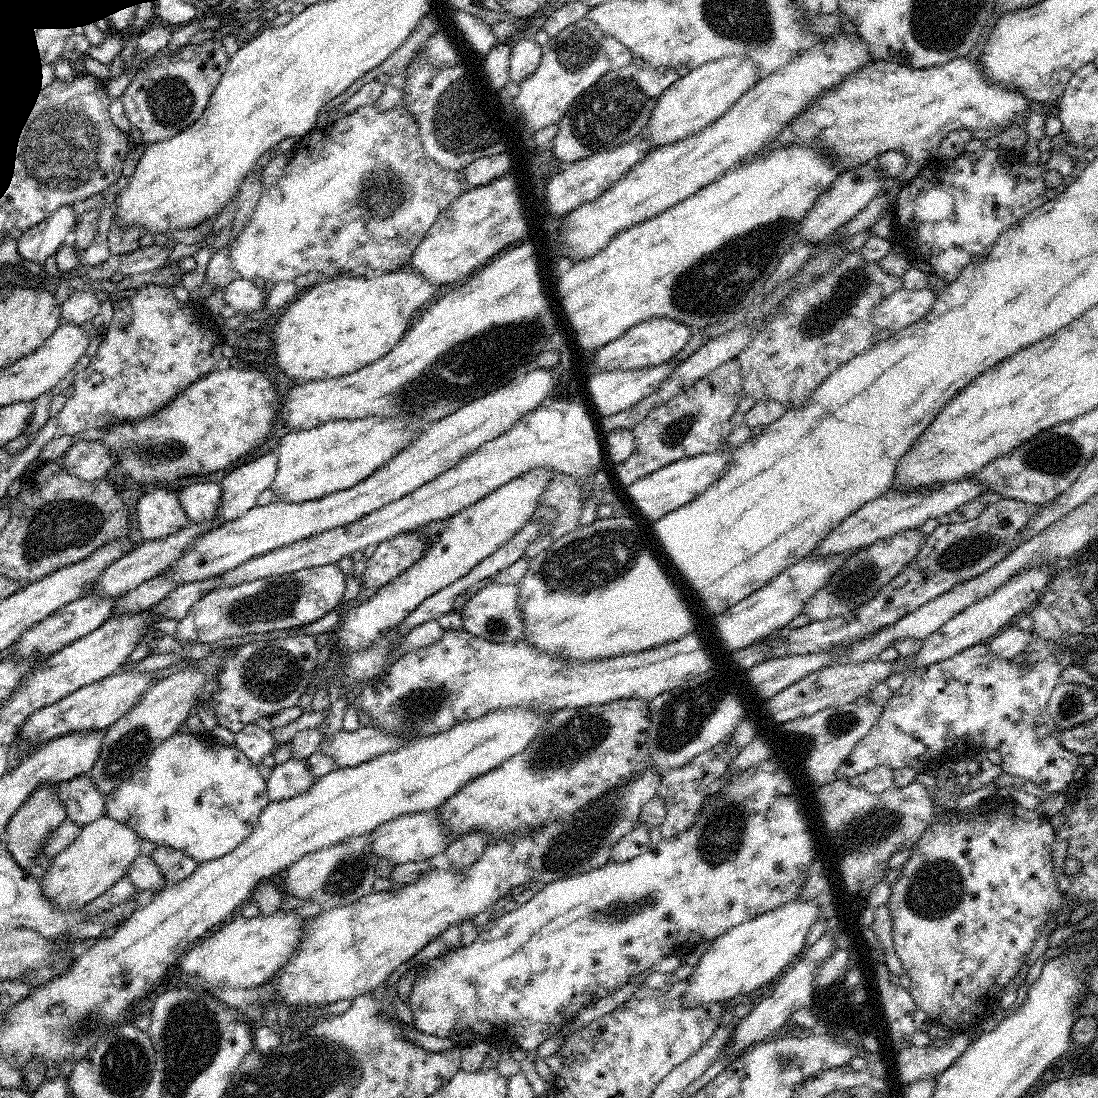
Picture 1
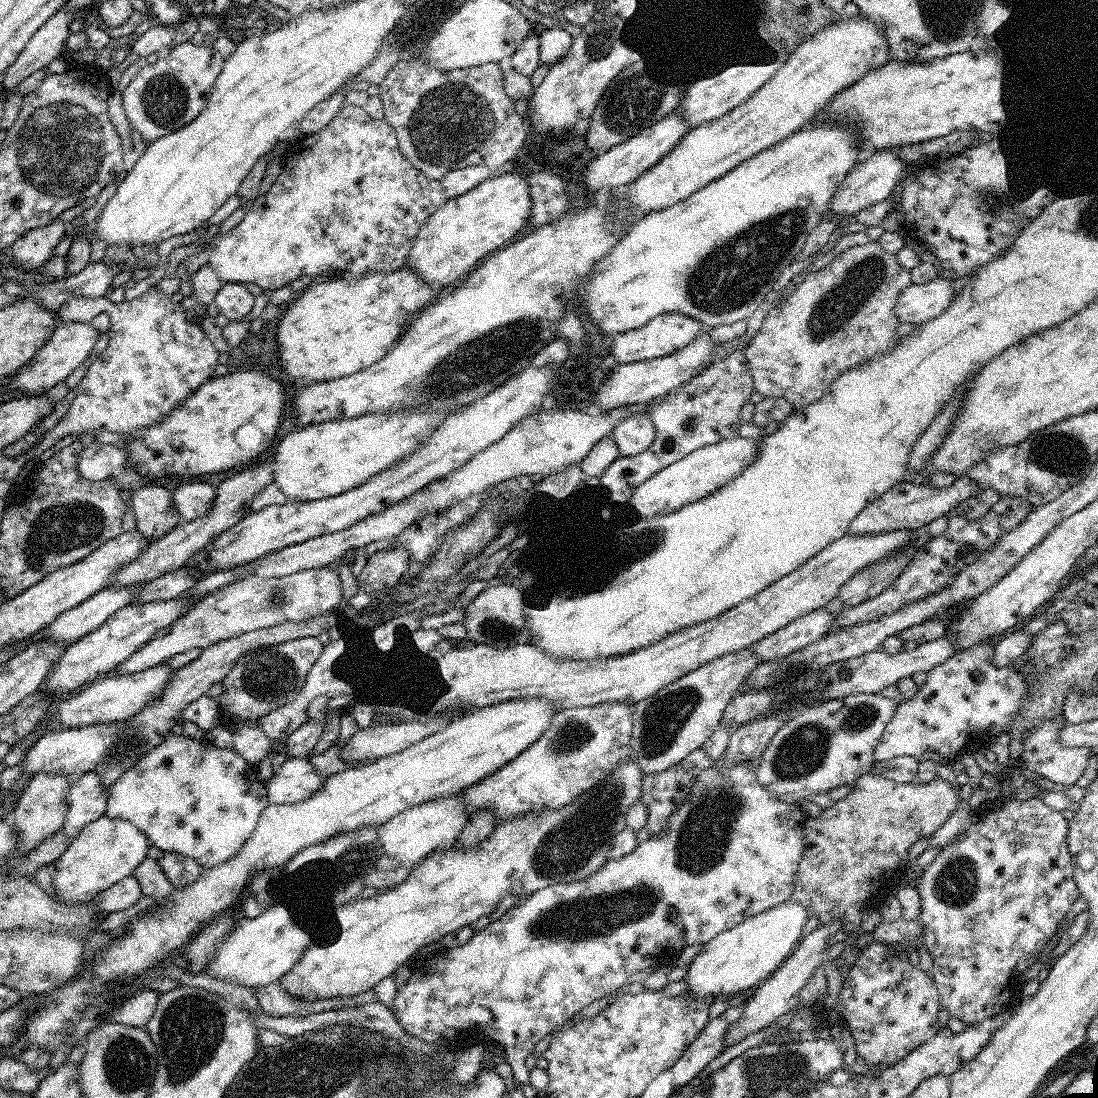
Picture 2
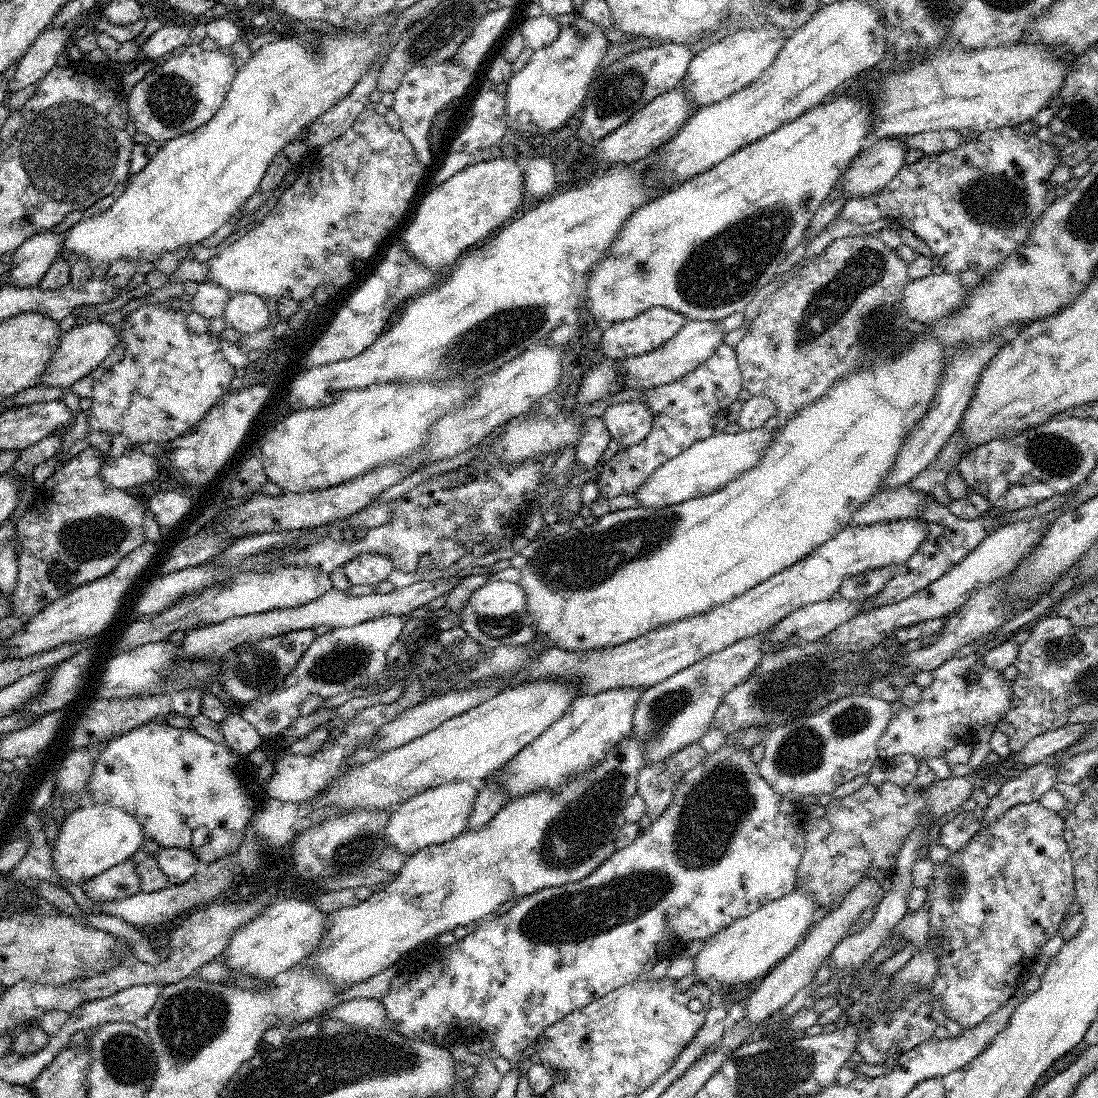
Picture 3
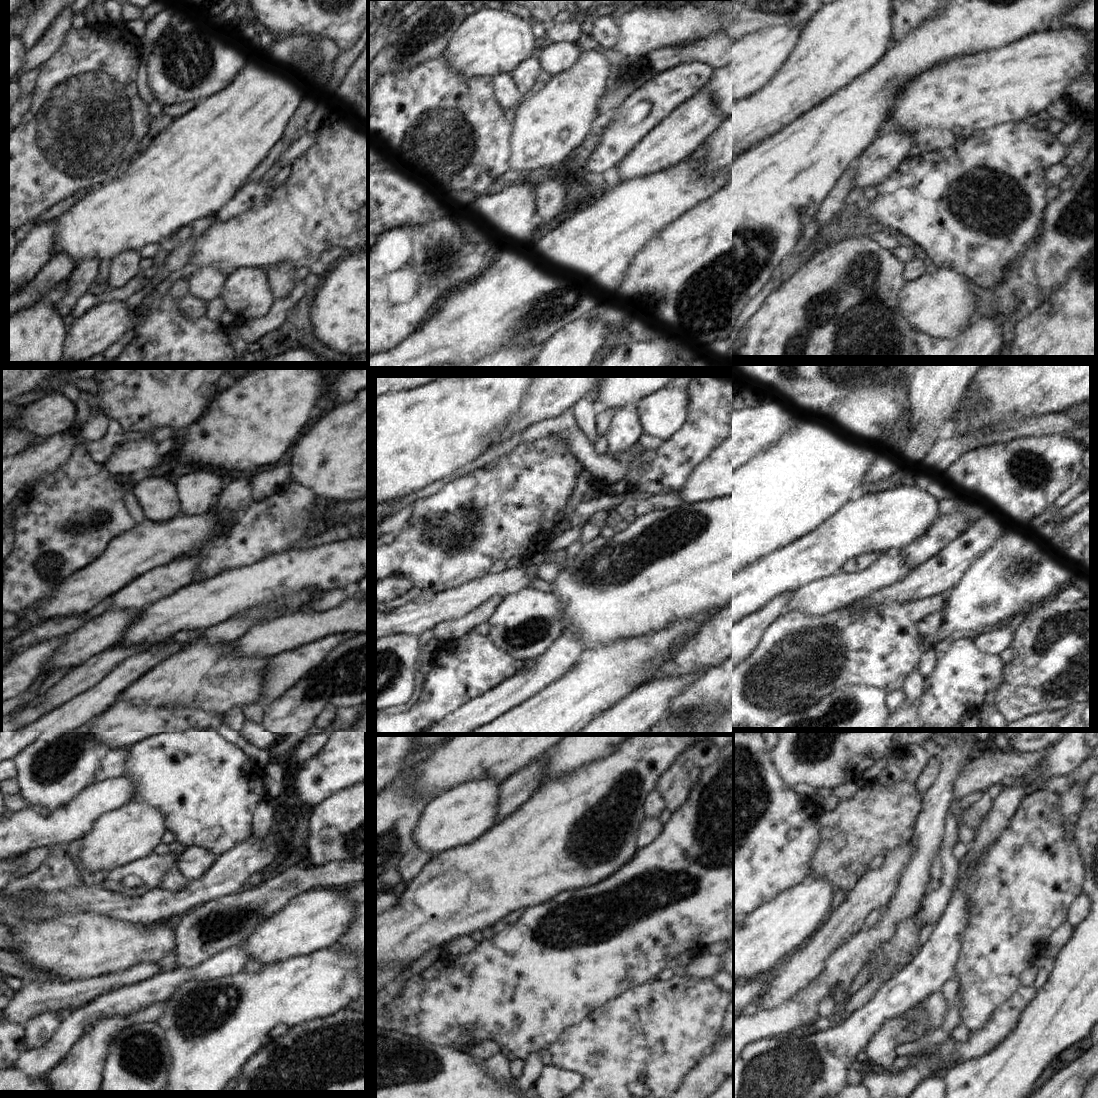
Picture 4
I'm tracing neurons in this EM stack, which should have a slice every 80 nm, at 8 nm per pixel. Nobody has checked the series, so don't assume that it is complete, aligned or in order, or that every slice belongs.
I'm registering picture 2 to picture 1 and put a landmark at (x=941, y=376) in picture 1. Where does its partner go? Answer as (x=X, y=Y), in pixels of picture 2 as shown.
(x=952, y=371)

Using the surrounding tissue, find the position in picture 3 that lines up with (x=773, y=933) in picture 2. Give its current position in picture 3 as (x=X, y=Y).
(x=771, y=932)

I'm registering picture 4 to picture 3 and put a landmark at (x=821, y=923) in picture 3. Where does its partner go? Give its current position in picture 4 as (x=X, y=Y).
(x=829, y=919)

